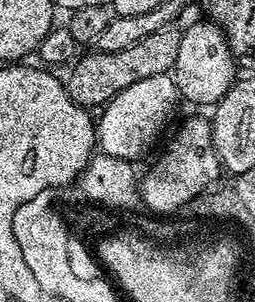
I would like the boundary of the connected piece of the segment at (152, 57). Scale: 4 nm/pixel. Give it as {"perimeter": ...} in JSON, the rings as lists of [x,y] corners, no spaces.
{"perimeter":[[[171,27],[162,29],[159,33],[141,39],[141,43],[133,43],[133,47],[125,47],[125,51],[116,53],[91,51],[88,52],[91,53],[88,57],[80,56],[70,70],[72,71],[71,78],[66,78],[67,93],[81,106],[103,107],[119,92],[125,91],[127,87],[143,79],[170,74],[177,63],[177,47],[181,47],[179,33],[173,30],[174,28]]]}

